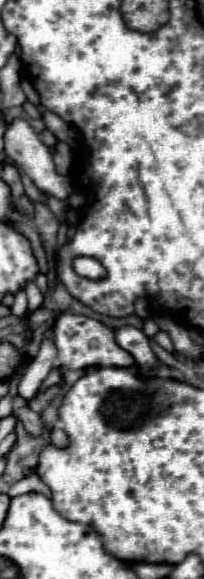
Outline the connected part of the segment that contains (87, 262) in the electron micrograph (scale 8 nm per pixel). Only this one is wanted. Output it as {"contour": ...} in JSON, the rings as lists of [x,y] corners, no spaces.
{"contour":[[[78,256],[78,258],[74,258],[72,266],[74,266],[76,274],[80,274],[84,278],[90,278],[90,280],[100,280],[100,278],[106,276],[106,268],[96,258]]]}

